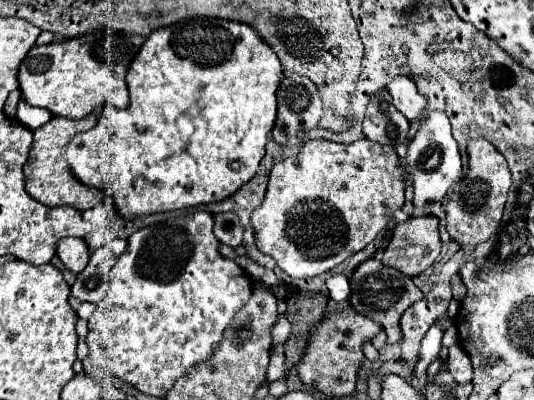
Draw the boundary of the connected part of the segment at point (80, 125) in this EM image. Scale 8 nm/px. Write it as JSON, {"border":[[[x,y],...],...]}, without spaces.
{"border":[[[90,114],[84,116],[80,120],[72,120],[72,118],[62,118],[62,116],[54,116],[50,122],[46,122],[44,126],[40,126],[40,130],[34,130],[34,142],[30,148],[30,156],[28,162],[24,164],[24,182],[26,182],[26,192],[46,204],[46,206],[72,206],[76,210],[88,210],[92,206],[96,206],[100,200],[104,200],[104,192],[98,188],[88,188],[84,186],[78,178],[72,176],[70,172],[70,164],[68,164],[68,156],[64,154],[68,150],[68,142],[72,140],[74,134],[80,134],[82,130],[90,130],[94,128],[94,124],[98,122],[99,116]]]}

